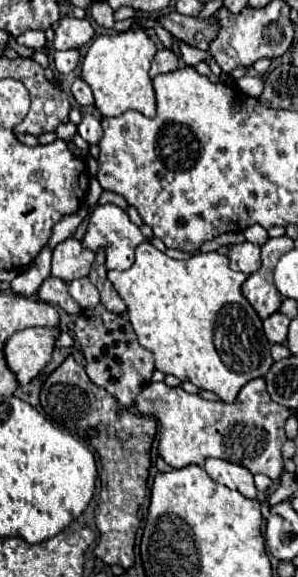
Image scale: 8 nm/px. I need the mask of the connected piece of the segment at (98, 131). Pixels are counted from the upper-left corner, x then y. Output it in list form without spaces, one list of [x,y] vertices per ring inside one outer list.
[[[89,113],[83,115],[83,121],[77,125],[77,129],[79,129],[79,135],[81,135],[89,145],[99,143],[101,137],[103,137],[101,121],[99,121],[95,115],[89,115]]]

